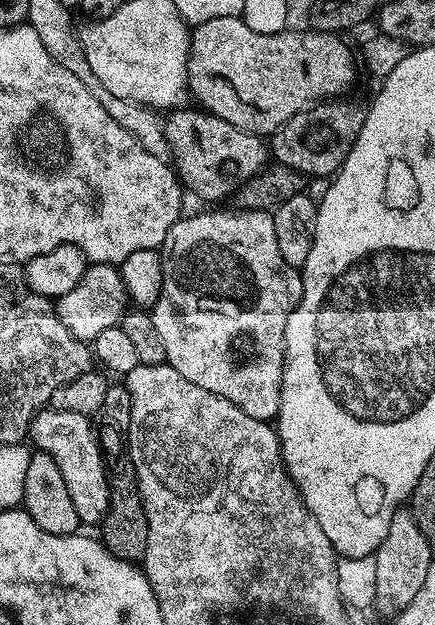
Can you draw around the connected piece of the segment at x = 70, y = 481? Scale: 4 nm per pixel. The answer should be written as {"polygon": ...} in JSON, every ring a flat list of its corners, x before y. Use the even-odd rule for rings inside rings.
{"polygon":[[47,406,34,415,34,421,30,423,29,439,34,440,33,447,37,451,47,452,56,458,56,466,60,466,64,486,68,486,68,494,72,497,72,506,76,506,79,521,83,525,98,526,105,521,110,510,110,478,96,428,94,432,90,423,91,417,84,414,72,414,68,410]]}

